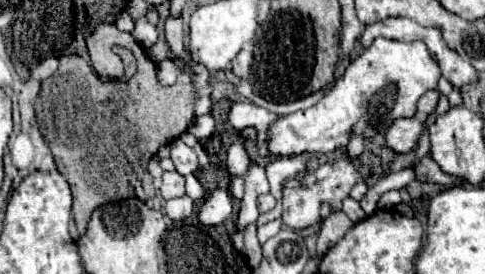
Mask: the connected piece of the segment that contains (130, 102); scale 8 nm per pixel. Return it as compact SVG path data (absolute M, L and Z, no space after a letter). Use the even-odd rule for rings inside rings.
M115 31L115 45L131 49L137 59L137 73L129 81L103 81L91 69L89 61L77 55L65 55L59 61L59 69L41 83L39 97L45 111L45 127L53 127L57 133L45 129L47 143L51 145L57 169L67 179L73 196L69 231L74 240L85 233L89 215L99 205L133 197L146 202L155 196L156 189L152 176L147 173L147 163L163 143L185 133L195 115L193 83L189 83L189 75L181 73L173 87L165 87L157 81L157 63L131 33ZM115 151L119 159L109 159Z

